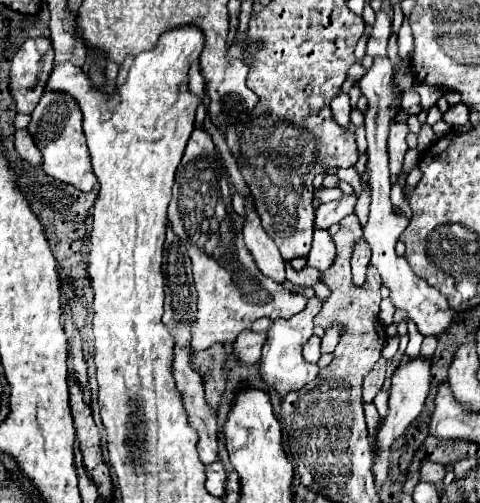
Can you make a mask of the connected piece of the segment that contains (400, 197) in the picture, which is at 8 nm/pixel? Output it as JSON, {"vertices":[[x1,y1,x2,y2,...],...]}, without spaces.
{"vertices":[[407,175,399,176,398,181,392,186,391,189,391,202,394,203,394,205,398,205,403,209,404,212,406,212,406,217,408,219,412,218,412,210,408,206,407,202,404,200,404,195,402,192,402,187,404,185,405,179,407,178]]}

